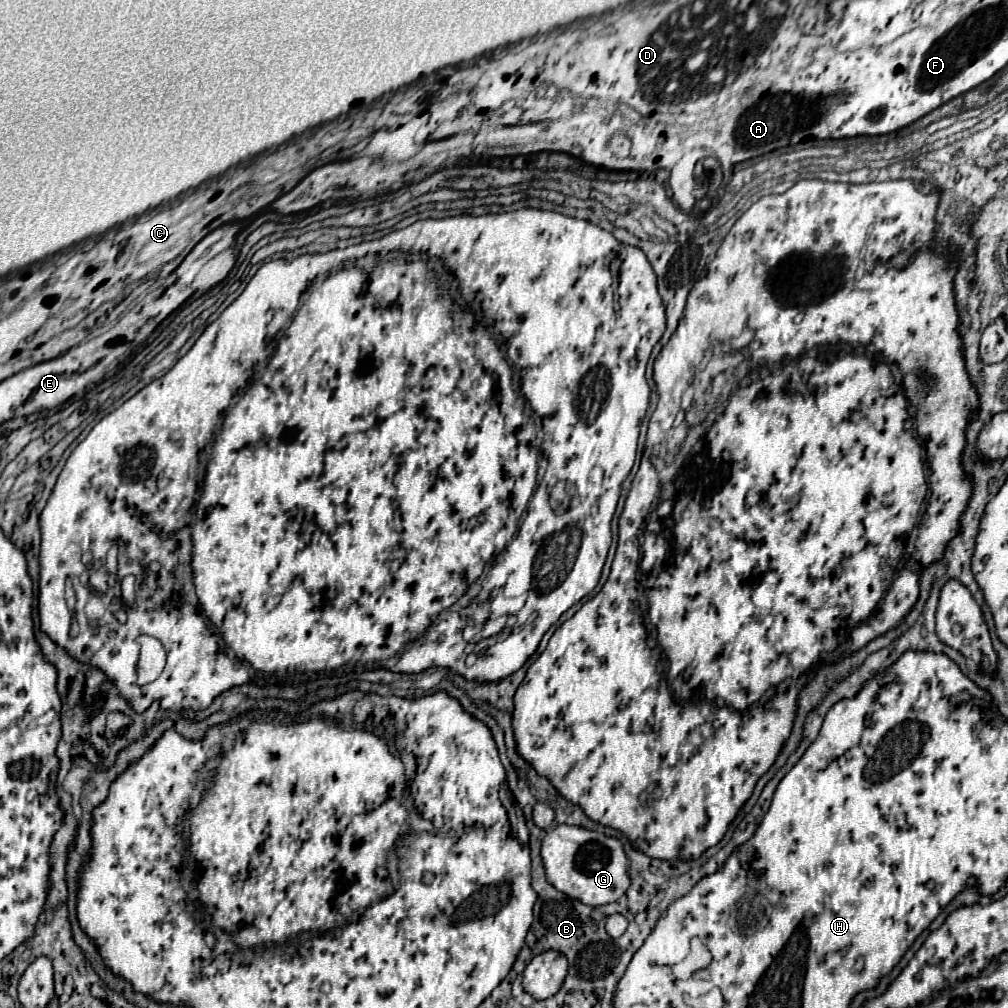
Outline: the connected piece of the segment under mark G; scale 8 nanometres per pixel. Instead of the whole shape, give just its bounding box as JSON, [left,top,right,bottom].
[542,825,630,907]

